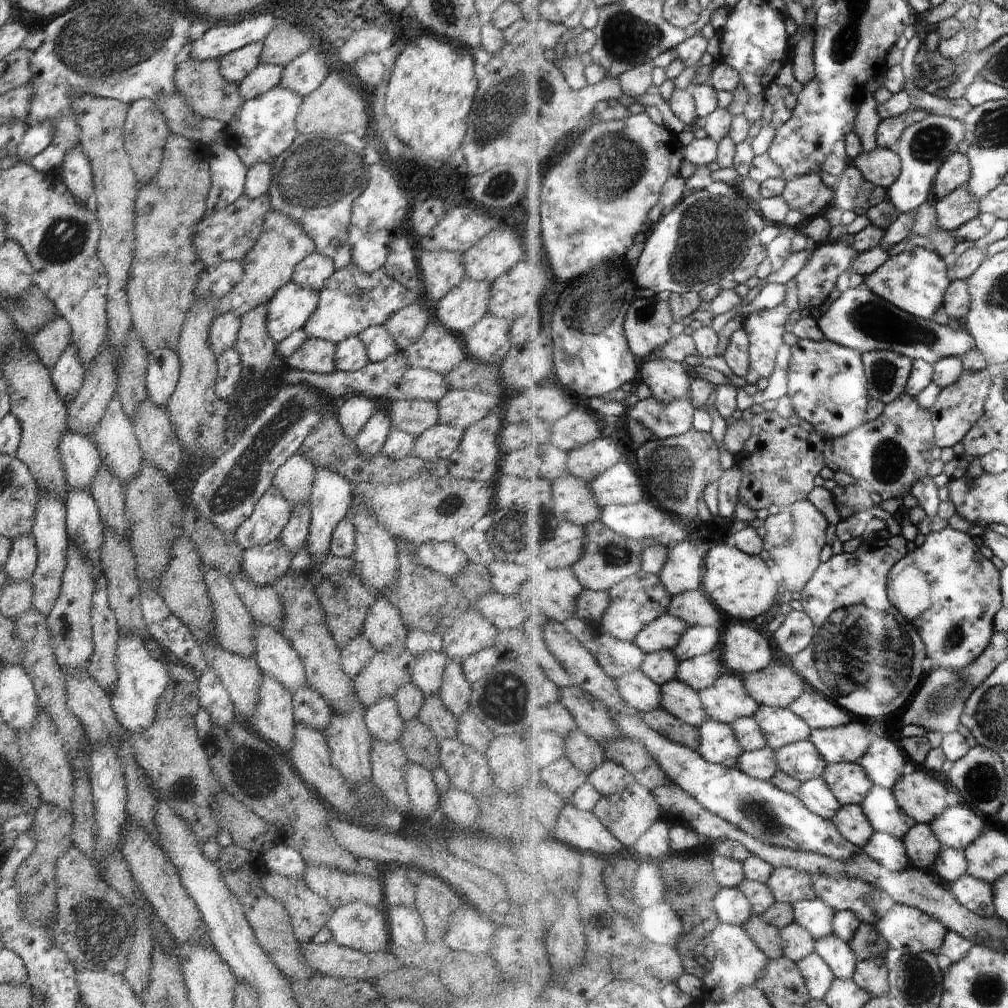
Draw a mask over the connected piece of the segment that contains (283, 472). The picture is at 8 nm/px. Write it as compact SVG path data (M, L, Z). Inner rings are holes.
M296 453L278 468L272 484L294 508L309 502L316 471L311 461Z

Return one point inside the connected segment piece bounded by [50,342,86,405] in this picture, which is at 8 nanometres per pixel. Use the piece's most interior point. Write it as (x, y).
(67, 376)

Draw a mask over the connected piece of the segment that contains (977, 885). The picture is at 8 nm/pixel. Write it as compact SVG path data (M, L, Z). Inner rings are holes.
M966 873L950 887L958 900L974 912L987 917L997 915L995 886L987 880Z

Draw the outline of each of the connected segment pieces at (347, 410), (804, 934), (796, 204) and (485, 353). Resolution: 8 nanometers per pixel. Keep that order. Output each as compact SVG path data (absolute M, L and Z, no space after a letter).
M356 394L348 398L342 406L335 408L335 411L343 433L349 439L354 440L376 412L376 404L373 399Z
M798 921L781 929L786 956L797 963L817 952L814 935Z
M812 173L796 182L789 182L783 195L794 210L802 212L807 218L814 218L830 208L836 196L834 190L834 186L826 186L821 173Z
M486 314L468 334L461 335L466 356L499 367L510 350L510 325L510 321Z

